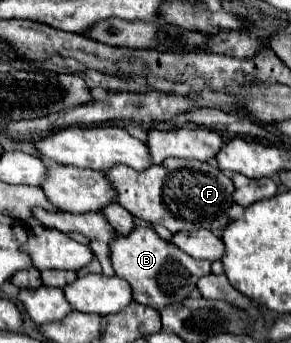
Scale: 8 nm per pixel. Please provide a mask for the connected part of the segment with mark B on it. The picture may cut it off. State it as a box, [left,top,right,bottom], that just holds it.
[111,227,211,311]

